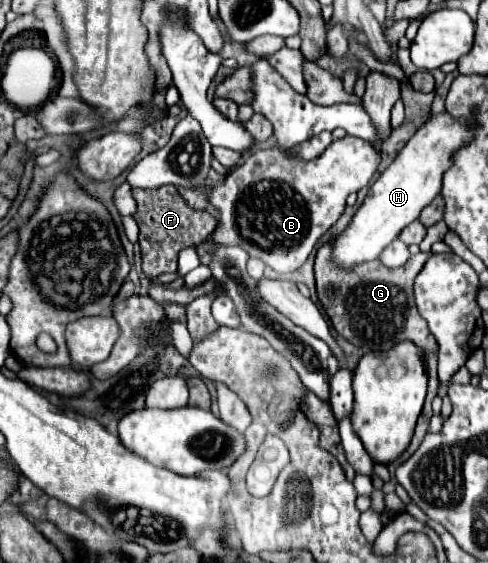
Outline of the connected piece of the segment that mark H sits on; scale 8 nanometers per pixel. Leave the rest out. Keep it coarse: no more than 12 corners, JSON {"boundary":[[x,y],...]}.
{"boundary":[[431,115],[369,187],[331,261],[351,273],[439,195],[471,123]]}

